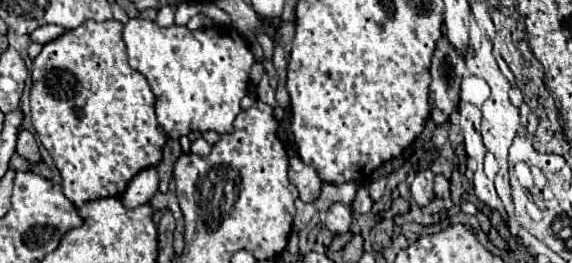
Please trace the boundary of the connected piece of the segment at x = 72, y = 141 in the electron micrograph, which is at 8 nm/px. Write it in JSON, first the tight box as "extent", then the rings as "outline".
{"extent":[30,19,168,207],"outline":[[[114,19],[104,23],[86,21],[78,29],[66,31],[42,47],[32,63],[30,117],[40,143],[46,147],[62,175],[64,195],[76,207],[100,197],[122,197],[138,171],[158,167],[168,137],[156,121],[154,101],[156,97],[146,77],[128,65],[122,23]]]}

